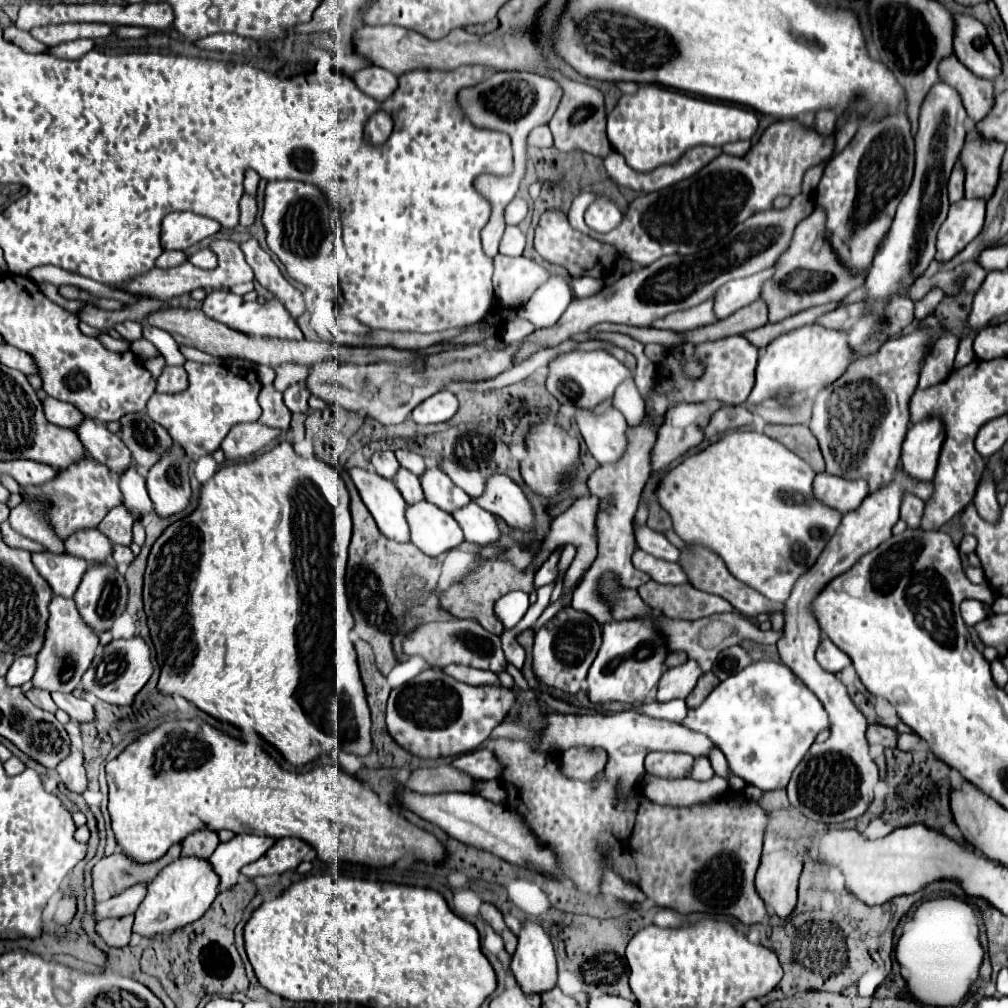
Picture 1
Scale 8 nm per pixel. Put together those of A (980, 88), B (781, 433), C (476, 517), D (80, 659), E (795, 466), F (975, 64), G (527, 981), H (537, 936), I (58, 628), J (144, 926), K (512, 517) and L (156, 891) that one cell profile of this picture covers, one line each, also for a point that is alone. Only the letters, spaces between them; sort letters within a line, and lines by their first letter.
A
B
C
D I
E
F
G H
J L
K

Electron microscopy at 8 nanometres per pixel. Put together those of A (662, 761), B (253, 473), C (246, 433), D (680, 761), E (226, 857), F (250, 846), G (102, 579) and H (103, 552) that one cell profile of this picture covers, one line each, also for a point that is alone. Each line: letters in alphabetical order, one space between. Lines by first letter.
A D
B
C
E F
G
H

